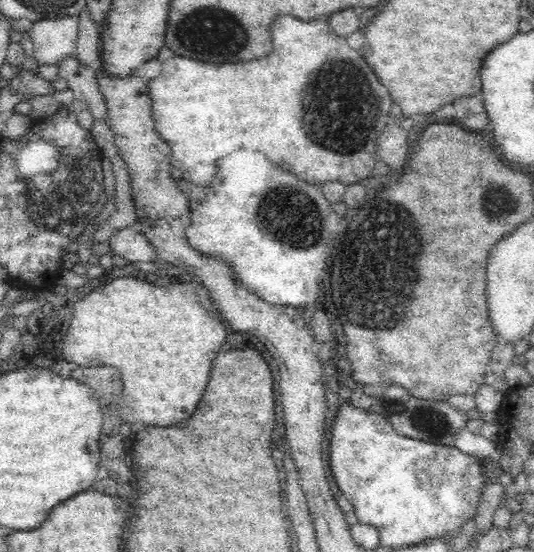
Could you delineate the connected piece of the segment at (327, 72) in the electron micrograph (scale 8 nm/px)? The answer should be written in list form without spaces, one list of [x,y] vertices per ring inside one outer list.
[[[279,16],[273,22],[273,38],[275,38],[275,52],[267,58],[249,60],[249,62],[211,64],[211,62],[199,62],[199,60],[191,60],[191,58],[183,58],[183,56],[174,54],[163,60],[161,74],[147,82],[153,100],[155,128],[171,150],[171,166],[181,170],[183,179],[188,182],[190,188],[195,192],[199,192],[213,180],[219,158],[223,158],[225,154],[229,154],[231,150],[237,150],[237,148],[259,150],[267,160],[279,164],[281,168],[285,168],[285,170],[297,174],[299,178],[303,178],[311,184],[317,184],[317,186],[321,186],[323,182],[337,182],[337,180],[343,182],[343,184],[353,184],[358,183],[361,178],[371,176],[371,170],[373,170],[376,162],[375,152],[377,148],[375,148],[375,140],[381,134],[381,130],[385,128],[387,116],[389,116],[389,110],[391,110],[391,104],[393,104],[387,88],[379,82],[375,72],[367,66],[365,58],[357,50],[353,50],[345,38],[337,36],[335,30],[323,20],[303,22],[303,20],[293,18],[293,16]]]

